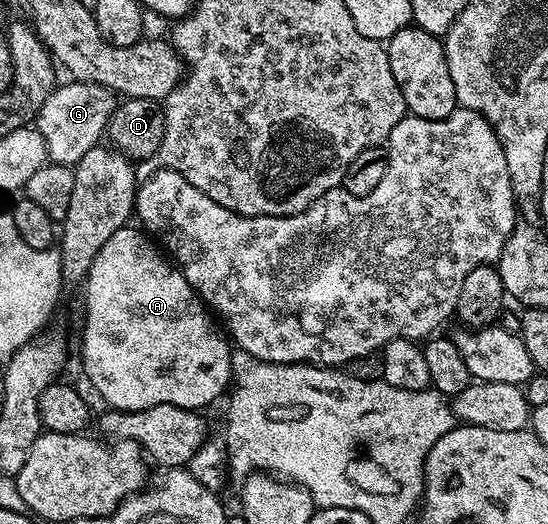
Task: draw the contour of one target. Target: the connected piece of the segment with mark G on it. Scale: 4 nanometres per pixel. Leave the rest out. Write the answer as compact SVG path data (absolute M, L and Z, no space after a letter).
M74 80L67 82L58 85L48 96L37 112L35 127L45 140L48 159L55 164L74 167L83 154L98 147L102 141L108 129L109 118L117 109L119 98L115 92L97 83Z

